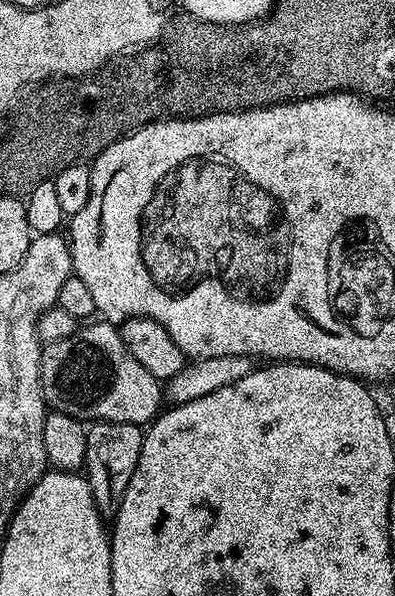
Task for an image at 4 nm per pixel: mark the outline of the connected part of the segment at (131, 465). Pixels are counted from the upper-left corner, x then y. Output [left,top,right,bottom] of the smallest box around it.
[83,420,145,518]

